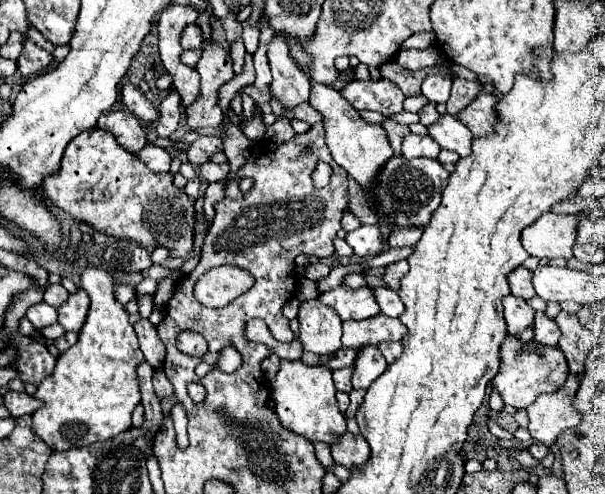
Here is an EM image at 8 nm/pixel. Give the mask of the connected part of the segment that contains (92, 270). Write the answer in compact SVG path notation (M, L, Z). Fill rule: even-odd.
M89 263L83 269L81 289L85 289L91 299L87 321L85 321L83 329L79 331L79 341L57 357L57 367L55 367L53 375L43 379L43 383L37 387L35 397L45 401L45 405L33 413L33 429L55 451L83 447L83 445L91 445L95 441L107 441L107 439L119 435L121 431L127 431L131 427L131 413L141 401L137 365L145 361L145 355L139 347L137 333L135 333L133 325L129 323L129 313L127 313L125 305L119 303L115 297L117 285L119 285L119 281L115 279L115 275L95 263Z

